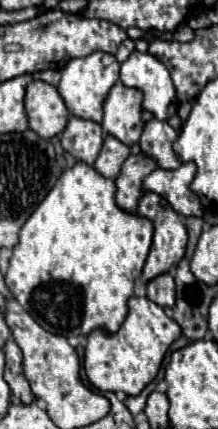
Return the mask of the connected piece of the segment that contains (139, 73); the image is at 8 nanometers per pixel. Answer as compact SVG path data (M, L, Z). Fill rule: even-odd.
M134 50L126 62L122 62L120 70L120 82L124 86L134 86L144 92L144 110L152 112L158 120L166 120L170 114L176 112L176 94L174 94L174 84L170 78L170 72L158 58L154 58L148 52L138 52Z

